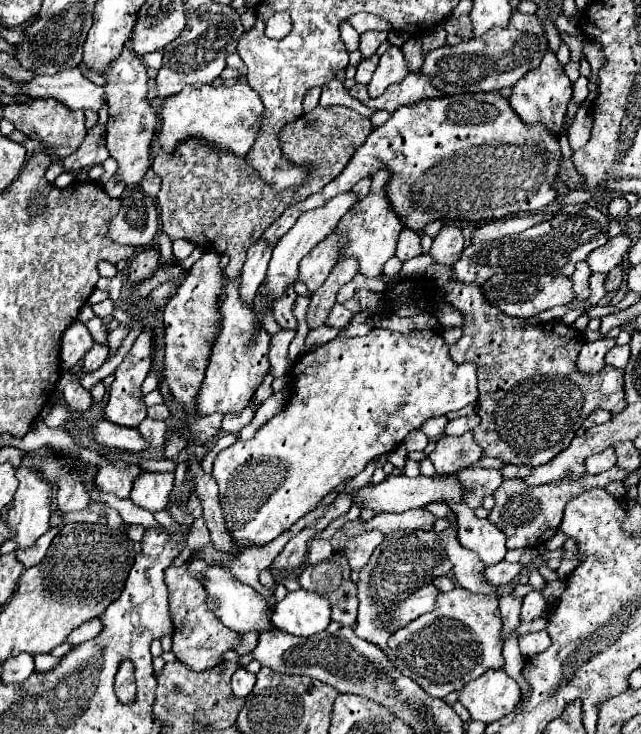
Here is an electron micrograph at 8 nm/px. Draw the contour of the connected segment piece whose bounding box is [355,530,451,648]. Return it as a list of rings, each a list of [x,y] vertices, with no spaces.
[[[421,532],[415,534],[387,534],[379,550],[371,556],[371,562],[361,570],[357,582],[357,598],[359,598],[359,614],[355,624],[355,634],[365,638],[379,648],[387,646],[391,632],[383,630],[383,618],[395,602],[401,602],[411,592],[429,584],[435,576],[447,576],[451,572],[451,562],[443,558],[443,550],[439,550],[437,532]]]

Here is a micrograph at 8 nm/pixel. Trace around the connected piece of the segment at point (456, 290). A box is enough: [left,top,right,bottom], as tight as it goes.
[441,282,625,466]

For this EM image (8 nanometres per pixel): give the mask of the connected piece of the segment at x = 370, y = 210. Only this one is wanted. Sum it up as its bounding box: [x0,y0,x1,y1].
[337,170,405,276]

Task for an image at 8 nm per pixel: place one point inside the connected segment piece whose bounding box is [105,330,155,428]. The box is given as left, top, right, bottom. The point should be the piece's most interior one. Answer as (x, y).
(125, 407)

